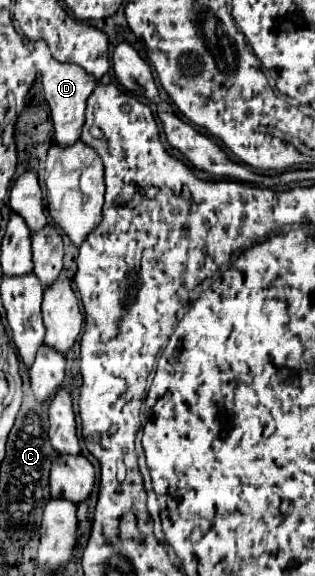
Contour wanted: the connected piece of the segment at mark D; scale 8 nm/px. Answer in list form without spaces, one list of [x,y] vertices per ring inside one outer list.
[[[35,41],[33,51],[37,51],[37,53],[33,53],[33,59],[35,59],[37,69],[41,73],[45,99],[51,107],[55,139],[63,147],[73,145],[81,137],[81,129],[83,129],[83,121],[85,121],[85,101],[93,93],[93,89],[97,87],[97,79],[73,63],[59,63],[57,59],[53,59],[45,41]]]

